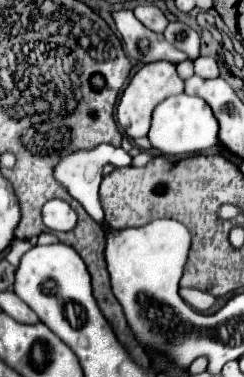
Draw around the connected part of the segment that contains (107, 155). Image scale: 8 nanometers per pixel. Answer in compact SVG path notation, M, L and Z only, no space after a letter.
M100 144L92 150L78 150L66 158L60 160L60 164L56 166L54 170L54 176L56 180L86 208L86 212L94 212L90 214L96 222L104 222L104 210L102 210L102 204L100 204L100 196L98 196L98 186L100 186L100 180L102 180L102 168L106 164L112 164L116 168L130 166L132 163L132 157L128 152L124 152L122 148L114 148L110 144Z

